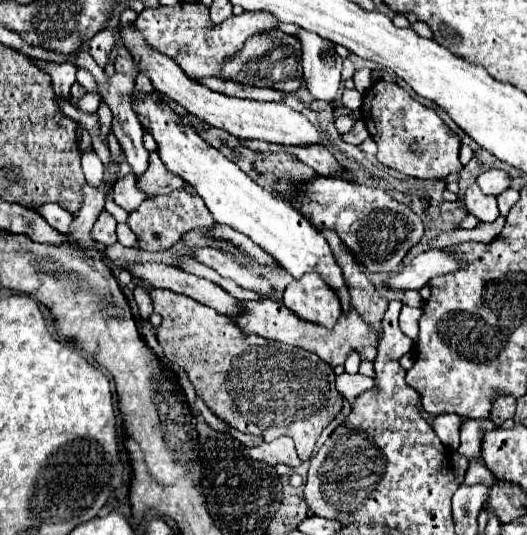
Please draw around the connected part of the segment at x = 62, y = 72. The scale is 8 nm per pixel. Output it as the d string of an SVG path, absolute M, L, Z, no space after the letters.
M32 59L36 65L42 65L42 69L50 71L52 75L52 85L54 85L54 91L58 97L62 99L70 99L70 87L74 85L76 81L76 67L70 63L64 63L64 65L54 65L54 63L46 63L46 61L38 61L38 59Z

